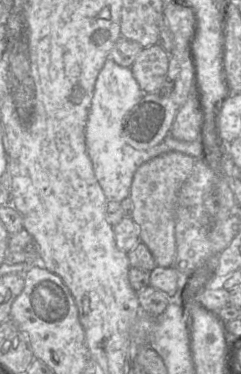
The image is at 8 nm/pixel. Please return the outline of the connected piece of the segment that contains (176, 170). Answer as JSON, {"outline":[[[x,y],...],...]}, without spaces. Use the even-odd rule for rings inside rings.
{"outline":[[[170,151],[143,163],[134,173],[129,196],[133,203],[131,219],[139,229],[140,241],[148,247],[158,267],[171,267],[174,262],[177,194],[190,176],[194,163],[193,157]]]}

